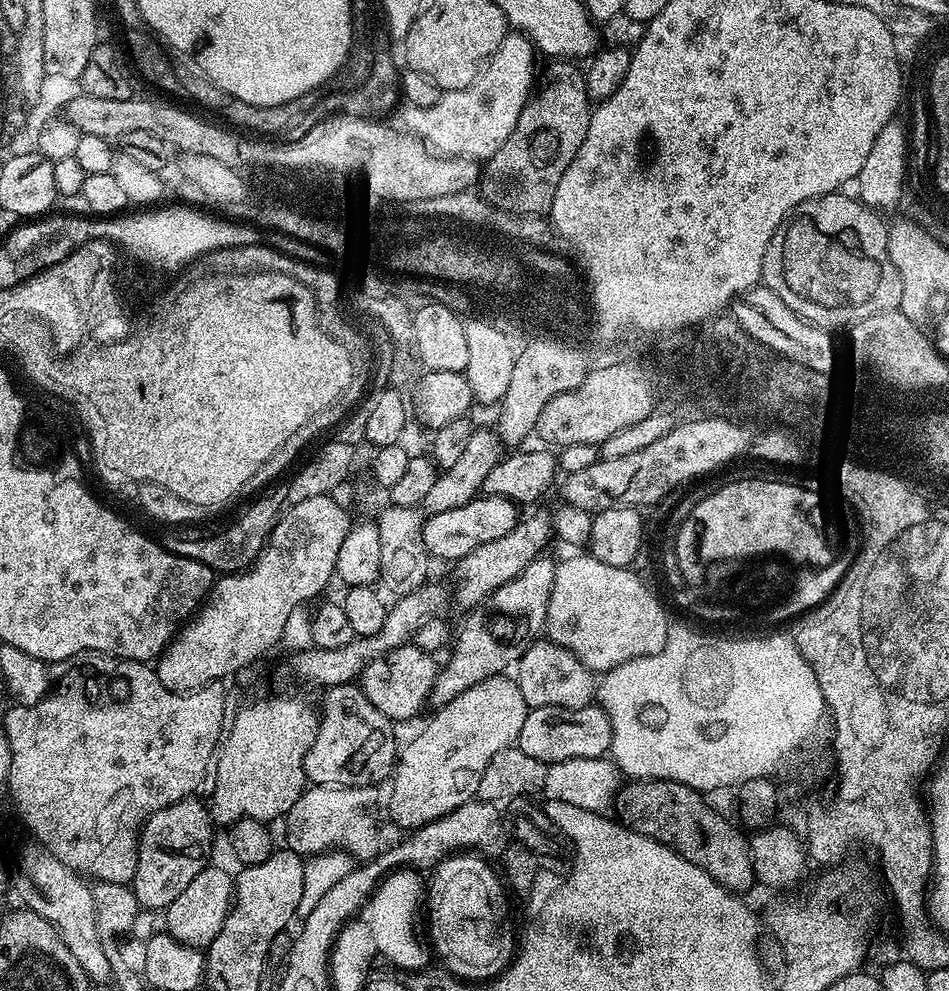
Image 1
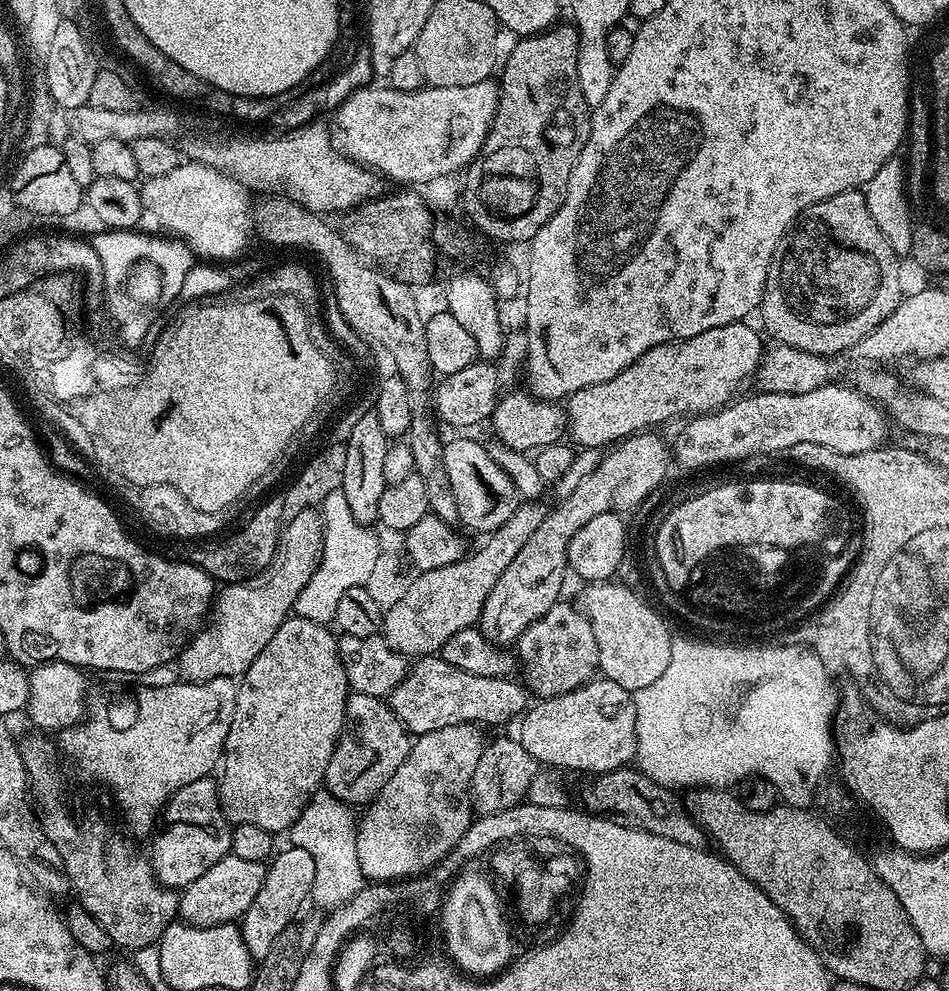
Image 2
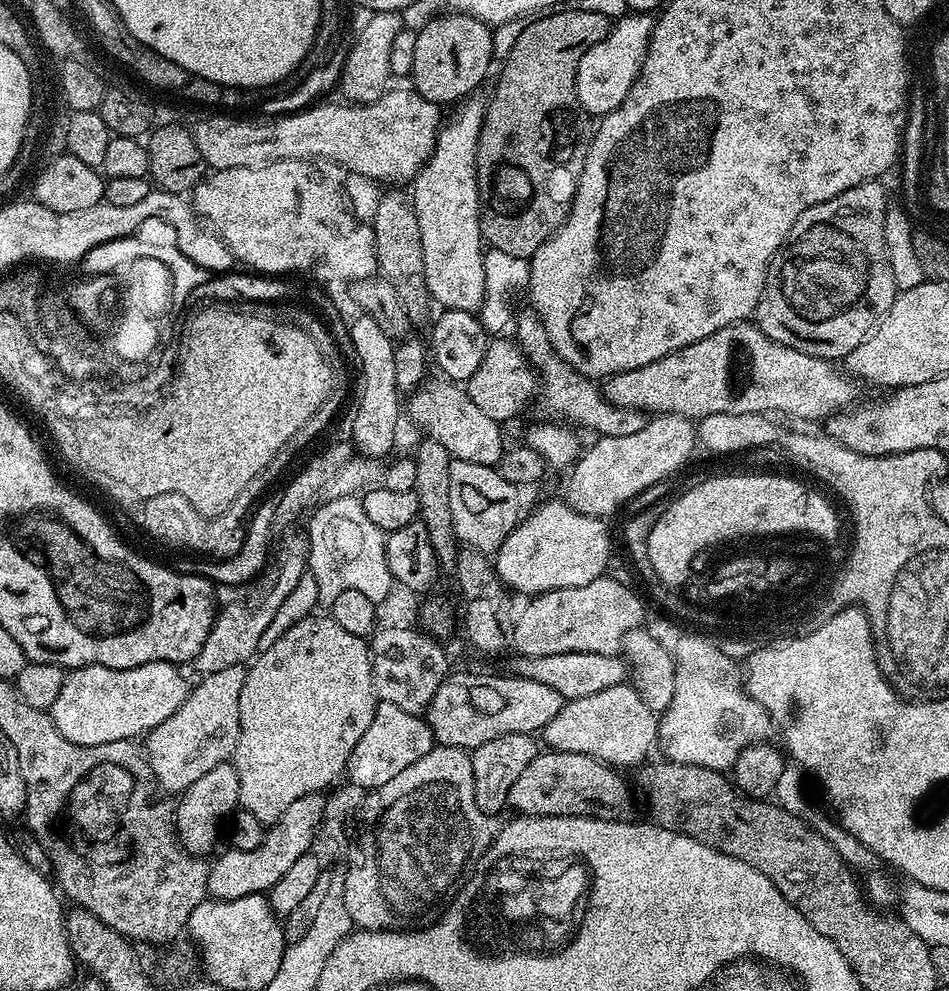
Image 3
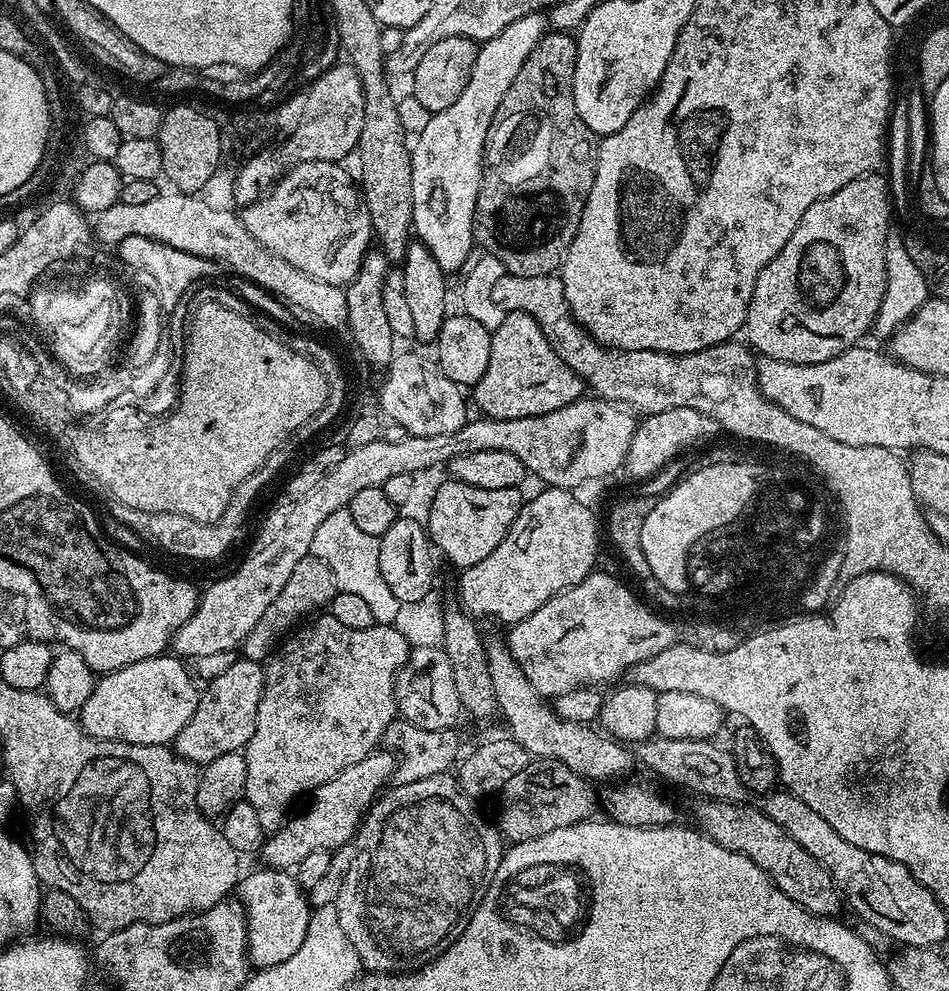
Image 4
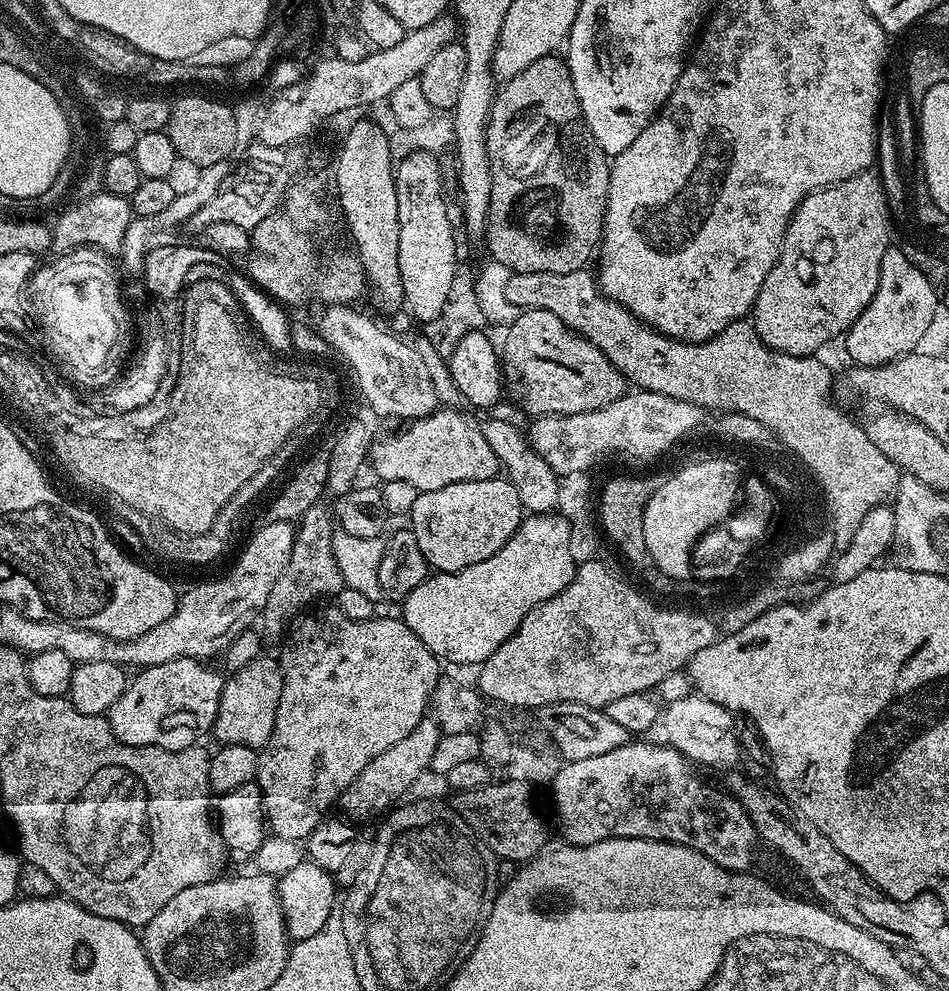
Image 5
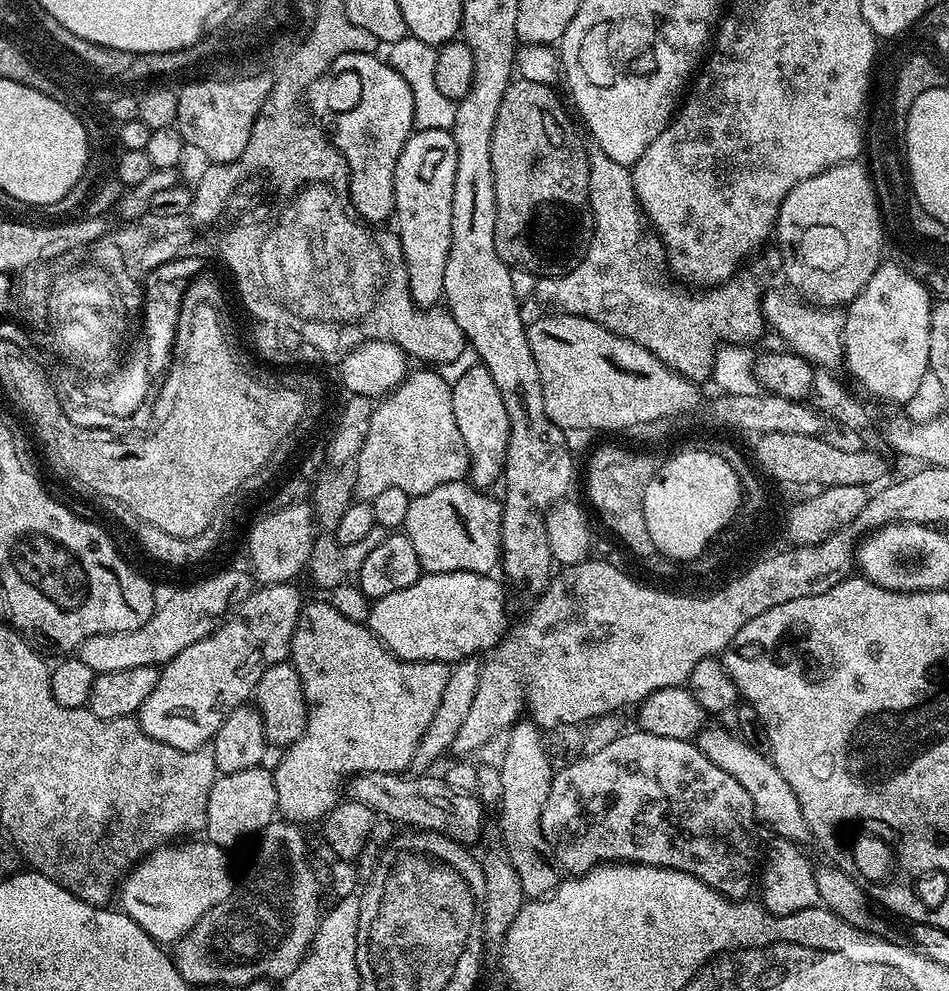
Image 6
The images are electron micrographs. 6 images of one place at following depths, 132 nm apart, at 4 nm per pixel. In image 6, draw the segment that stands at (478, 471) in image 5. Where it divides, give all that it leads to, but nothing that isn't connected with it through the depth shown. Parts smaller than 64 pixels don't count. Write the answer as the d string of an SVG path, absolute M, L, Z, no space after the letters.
M439 371L415 372L372 409L366 442L362 442L362 454L358 454L357 501L371 502L387 488L421 496L469 475L466 442L462 442L458 422L454 422L452 385L440 377Z

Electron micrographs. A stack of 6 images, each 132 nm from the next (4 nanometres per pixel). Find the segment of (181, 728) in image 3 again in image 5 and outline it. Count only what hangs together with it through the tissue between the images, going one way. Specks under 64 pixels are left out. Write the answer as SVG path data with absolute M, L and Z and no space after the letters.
M261 654L231 674L233 676L229 675L224 682L211 735L217 736L221 745L237 744L257 750L263 749L272 736L278 702L282 698L284 671L280 669L279 659L275 655Z

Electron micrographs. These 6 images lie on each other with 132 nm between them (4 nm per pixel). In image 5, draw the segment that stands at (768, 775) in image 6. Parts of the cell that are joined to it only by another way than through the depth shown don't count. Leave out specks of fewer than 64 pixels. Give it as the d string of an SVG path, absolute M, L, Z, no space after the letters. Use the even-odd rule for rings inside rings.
M699 694L684 697L678 702L670 702L662 712L662 728L668 747L678 750L695 765L710 764L714 768L731 769L742 760L740 733L737 717L729 710L710 702ZM732 764L732 765L731 765Z

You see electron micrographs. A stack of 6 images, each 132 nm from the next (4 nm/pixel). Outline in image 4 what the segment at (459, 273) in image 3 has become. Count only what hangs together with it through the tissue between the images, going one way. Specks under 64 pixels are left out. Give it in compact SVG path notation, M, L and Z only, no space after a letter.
M535 12L518 18L518 22L510 22L502 34L494 34L494 38L483 41L476 49L474 71L470 74L470 82L466 82L466 90L462 90L462 95L446 106L446 110L431 113L416 145L411 145L414 232L434 254L445 274L453 274L469 263L468 255L474 249L476 203L484 173L488 131L494 114L498 114L498 106L502 106L502 98L506 98L506 90L510 90L510 82L518 78L522 62L530 58L530 50L538 46L549 28L545 13Z

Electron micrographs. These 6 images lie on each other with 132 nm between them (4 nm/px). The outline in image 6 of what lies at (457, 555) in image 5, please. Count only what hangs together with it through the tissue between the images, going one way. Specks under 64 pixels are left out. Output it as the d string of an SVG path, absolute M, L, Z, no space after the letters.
M455 480L449 484L438 486L421 496L413 496L410 511L406 514L402 532L410 538L410 546L414 546L414 554L418 554L418 562L425 573L433 572L482 572L493 571L492 567L502 560L502 504L487 491L481 490L471 483Z

